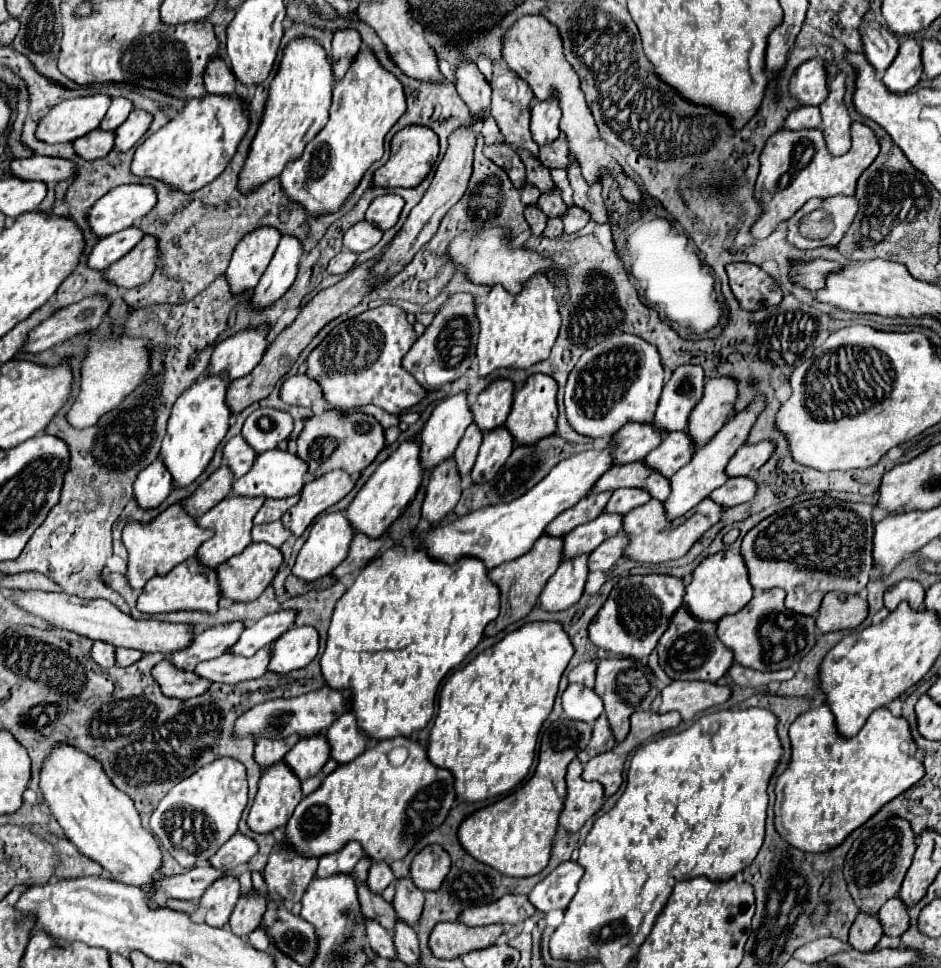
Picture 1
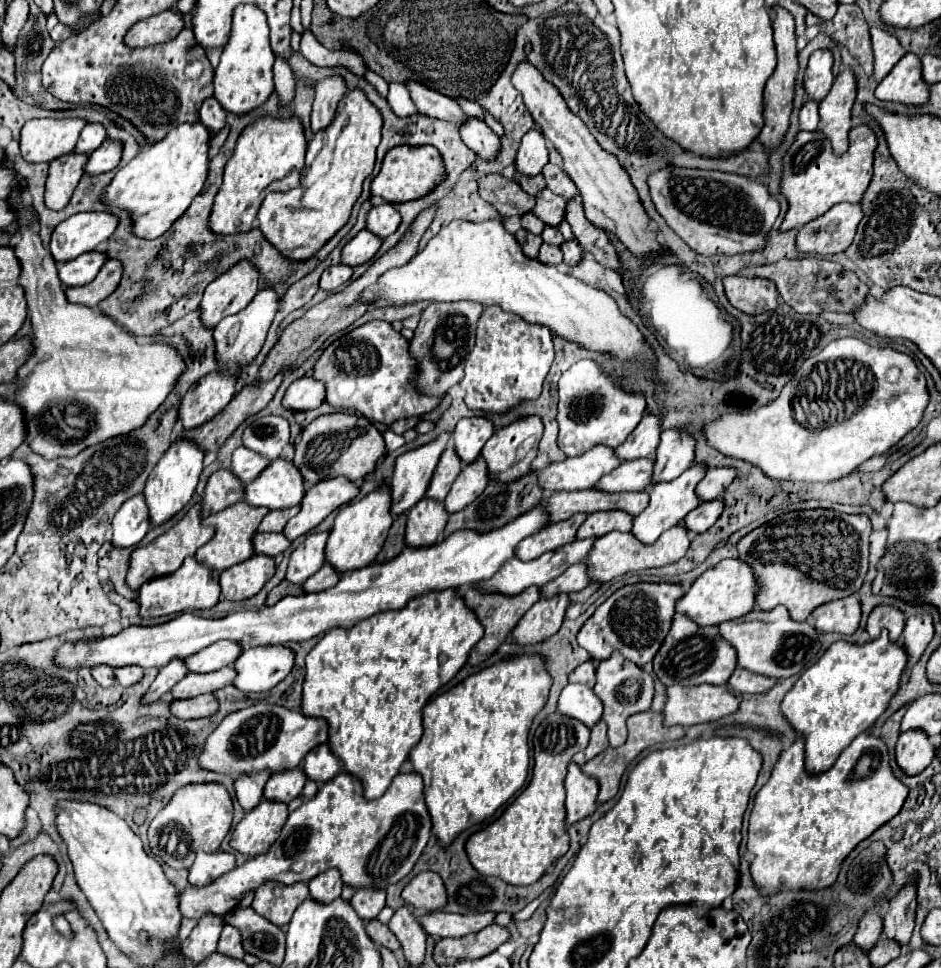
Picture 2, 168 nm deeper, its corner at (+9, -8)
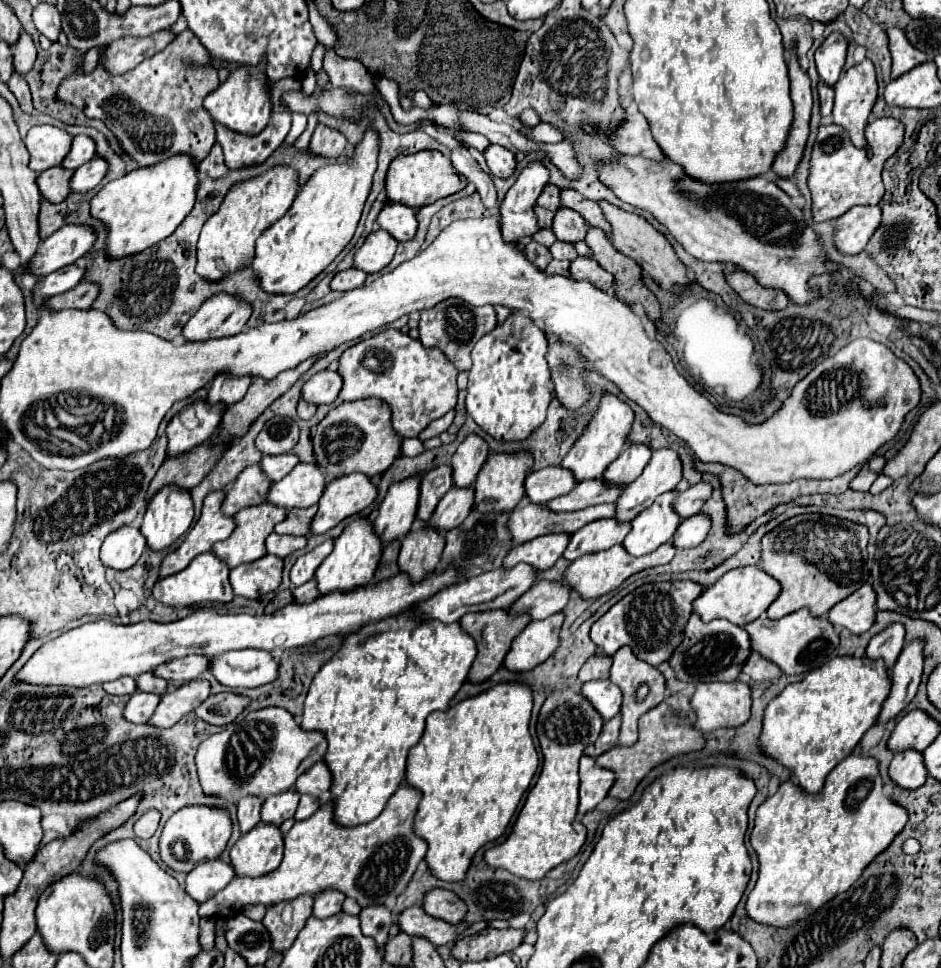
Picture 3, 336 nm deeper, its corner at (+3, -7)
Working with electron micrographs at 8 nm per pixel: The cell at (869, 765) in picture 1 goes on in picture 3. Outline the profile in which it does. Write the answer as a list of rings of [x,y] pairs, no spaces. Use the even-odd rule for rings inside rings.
[[[853,752],[841,760],[817,794],[805,792],[793,778],[785,780],[779,790],[757,808],[749,840],[759,858],[759,878],[747,898],[747,914],[757,922],[787,926],[789,922],[803,918],[807,912],[817,910],[821,904],[845,892],[861,876],[861,870],[879,854],[879,850],[885,850],[903,830],[907,820],[909,812],[883,792],[879,762],[861,752]]]

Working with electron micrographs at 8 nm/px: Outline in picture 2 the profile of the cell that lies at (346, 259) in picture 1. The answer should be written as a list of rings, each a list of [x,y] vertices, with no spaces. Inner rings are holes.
[[[343,263],[333,265],[333,267],[329,267],[329,269],[323,271],[323,275],[321,275],[321,289],[325,289],[325,291],[337,291],[343,285],[349,283],[351,275],[353,275],[351,267],[347,267]]]

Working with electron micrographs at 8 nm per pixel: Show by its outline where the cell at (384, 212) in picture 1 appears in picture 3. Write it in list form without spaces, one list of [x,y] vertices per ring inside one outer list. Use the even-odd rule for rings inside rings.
[[[387,202],[383,210],[379,212],[377,224],[379,228],[387,230],[395,240],[411,240],[417,232],[417,220],[415,220],[415,208],[409,208],[405,204]]]

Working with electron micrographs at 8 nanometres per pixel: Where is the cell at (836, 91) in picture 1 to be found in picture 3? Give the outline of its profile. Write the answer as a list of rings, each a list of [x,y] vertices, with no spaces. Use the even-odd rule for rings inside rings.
[[[867,58],[861,64],[849,68],[835,84],[835,106],[833,124],[849,132],[851,142],[857,148],[865,146],[865,124],[867,116],[877,98],[877,80],[873,62]]]

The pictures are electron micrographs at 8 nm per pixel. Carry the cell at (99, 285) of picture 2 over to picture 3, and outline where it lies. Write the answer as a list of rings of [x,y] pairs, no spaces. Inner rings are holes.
[[[81,282],[77,288],[67,290],[65,294],[57,294],[49,298],[47,306],[53,310],[63,310],[63,308],[77,308],[77,310],[87,310],[95,302],[99,294],[99,286],[95,282]]]

